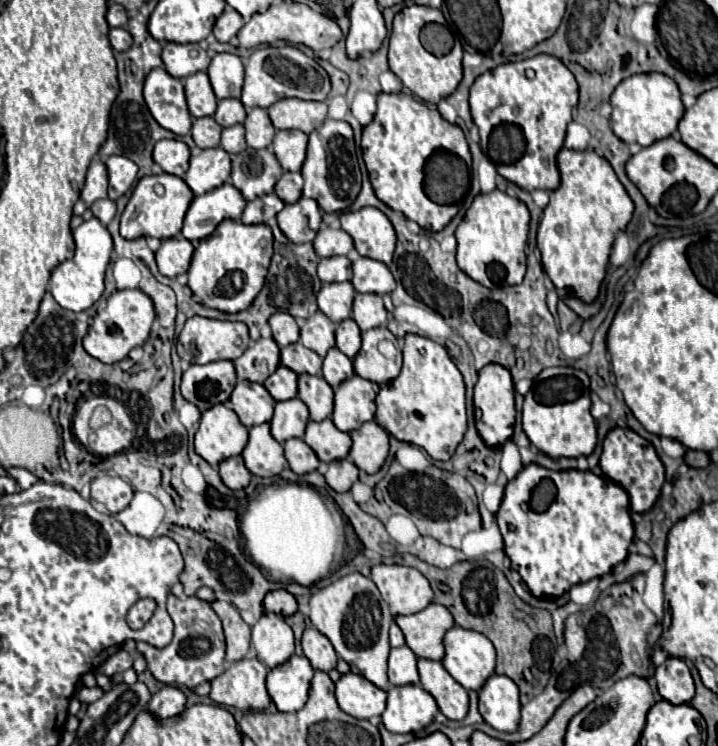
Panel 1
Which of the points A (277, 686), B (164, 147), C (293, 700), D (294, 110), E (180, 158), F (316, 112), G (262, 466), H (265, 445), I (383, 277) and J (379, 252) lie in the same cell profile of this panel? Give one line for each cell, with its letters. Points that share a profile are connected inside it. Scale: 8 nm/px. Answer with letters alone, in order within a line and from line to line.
A C
B E
D F
G H
I
J

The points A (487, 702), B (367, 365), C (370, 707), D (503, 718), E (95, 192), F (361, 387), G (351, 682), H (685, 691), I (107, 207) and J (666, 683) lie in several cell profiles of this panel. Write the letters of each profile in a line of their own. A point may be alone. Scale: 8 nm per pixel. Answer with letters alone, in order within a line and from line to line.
A D
B
C G
E
F
H J
I

